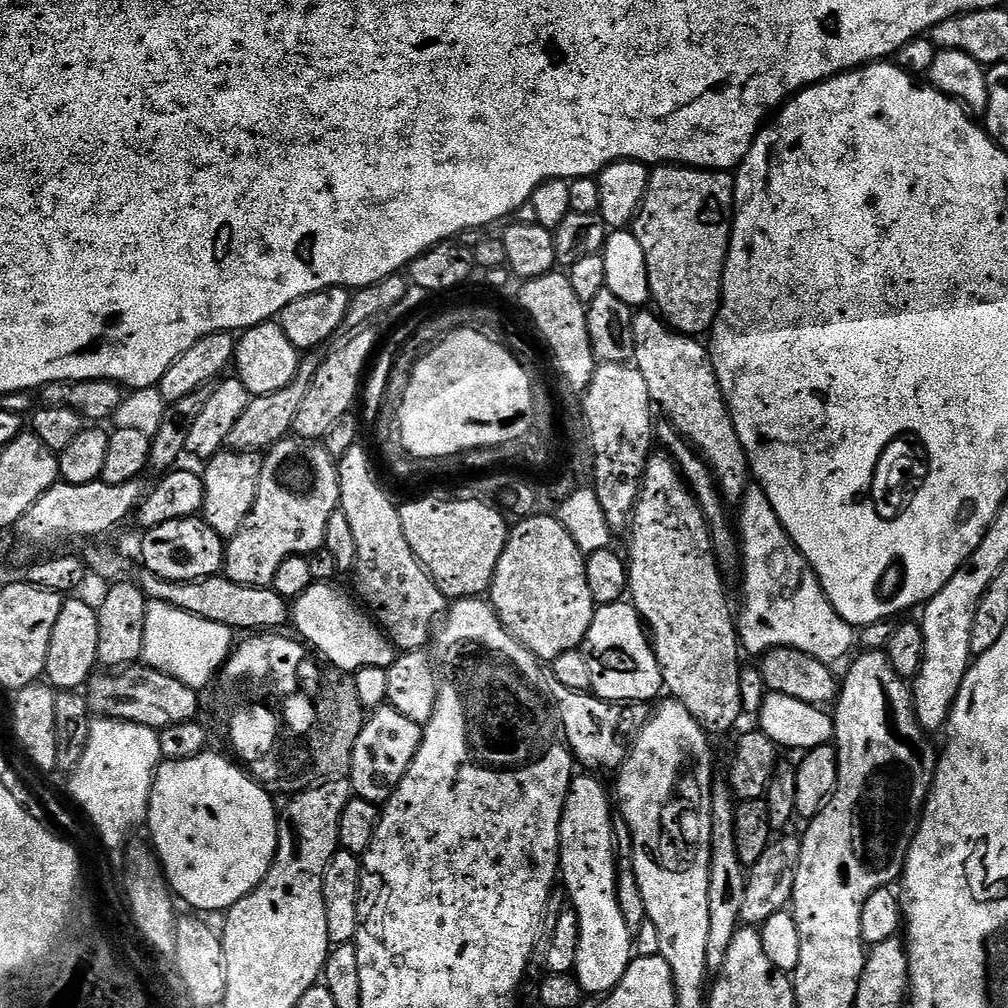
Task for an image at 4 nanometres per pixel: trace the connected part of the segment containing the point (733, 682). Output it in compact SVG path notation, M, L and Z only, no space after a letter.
M653 455L649 459L626 539L630 603L640 613L640 619L650 633L664 688L672 691L669 692L671 699L690 710L705 732L715 734L730 731L739 722L740 716L745 715L740 685L742 645L738 624L728 605L728 596L724 593L724 580L720 577L722 569L716 553L712 551L712 531L708 528L708 519L702 514L700 503L692 495L692 489L685 484L671 456Z

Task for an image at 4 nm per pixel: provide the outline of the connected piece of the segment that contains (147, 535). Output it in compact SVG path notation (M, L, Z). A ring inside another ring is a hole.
M203 519L175 520L166 522L157 528L149 528L143 533L144 541L140 544L140 556L144 559L143 567L158 574L163 580L204 580L215 576L224 567L225 541Z

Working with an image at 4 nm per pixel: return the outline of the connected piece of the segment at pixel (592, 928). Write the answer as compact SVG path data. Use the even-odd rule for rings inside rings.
M584 774L588 776L577 775L572 781L572 791L569 792L566 802L564 803L564 813L560 819L560 866L559 875L562 877L562 888L567 893L567 903L578 914L578 958L576 959L576 967L574 975L577 982L580 983L581 993L592 995L592 998L600 998L605 994L617 988L620 980L626 974L626 970L632 965L634 959L634 934L626 926L626 918L622 918L622 910L618 906L618 890L616 889L616 842L612 838L612 818L614 815L614 804L610 799L610 792L604 789L604 784L600 780L595 780L595 775Z

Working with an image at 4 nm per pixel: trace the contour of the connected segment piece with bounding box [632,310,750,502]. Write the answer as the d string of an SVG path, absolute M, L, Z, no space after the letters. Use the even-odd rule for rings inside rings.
M637 311L632 318L636 343L634 367L642 374L642 378L646 378L646 390L650 390L653 405L668 415L665 416L667 423L671 424L681 437L704 457L712 470L712 475L716 477L721 496L725 501L739 502L744 497L744 491L750 487L748 456L744 453L744 447L738 438L738 430L734 430L732 415L728 413L728 403L724 401L724 395L718 386L709 349L705 345L703 348L699 339L673 330L655 311L652 311L653 313L648 311Z

